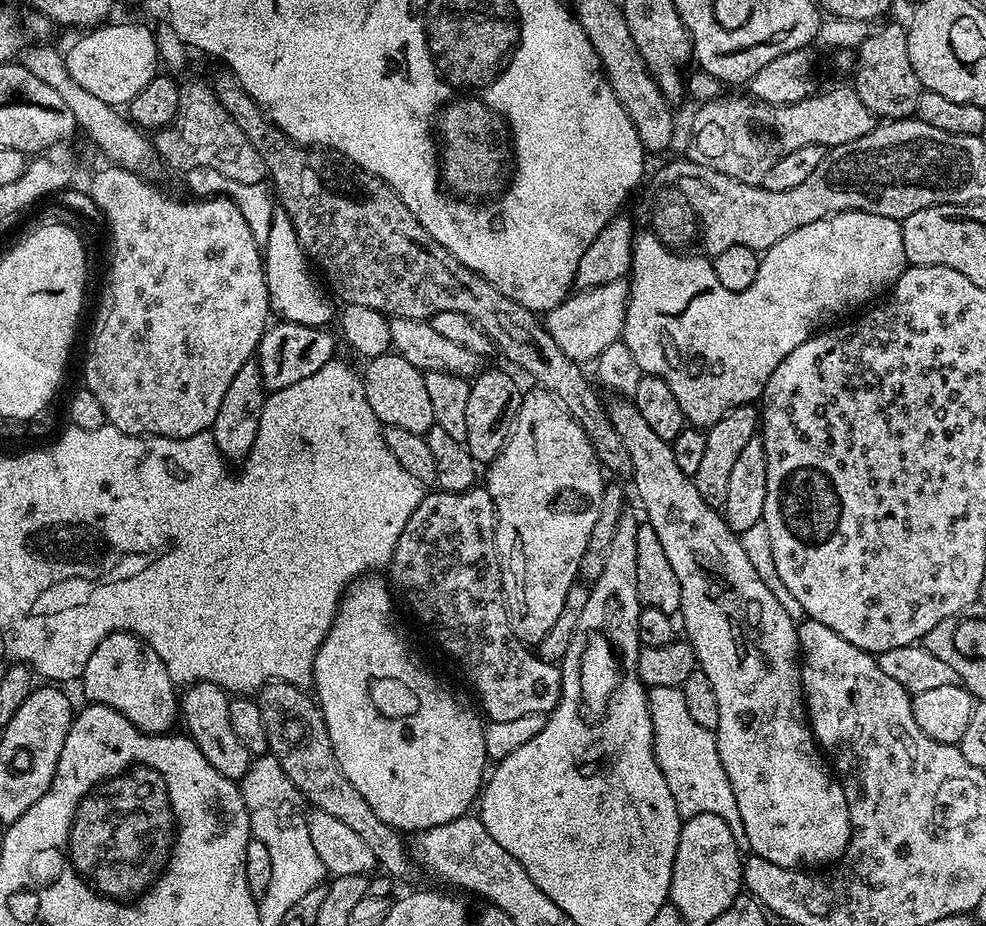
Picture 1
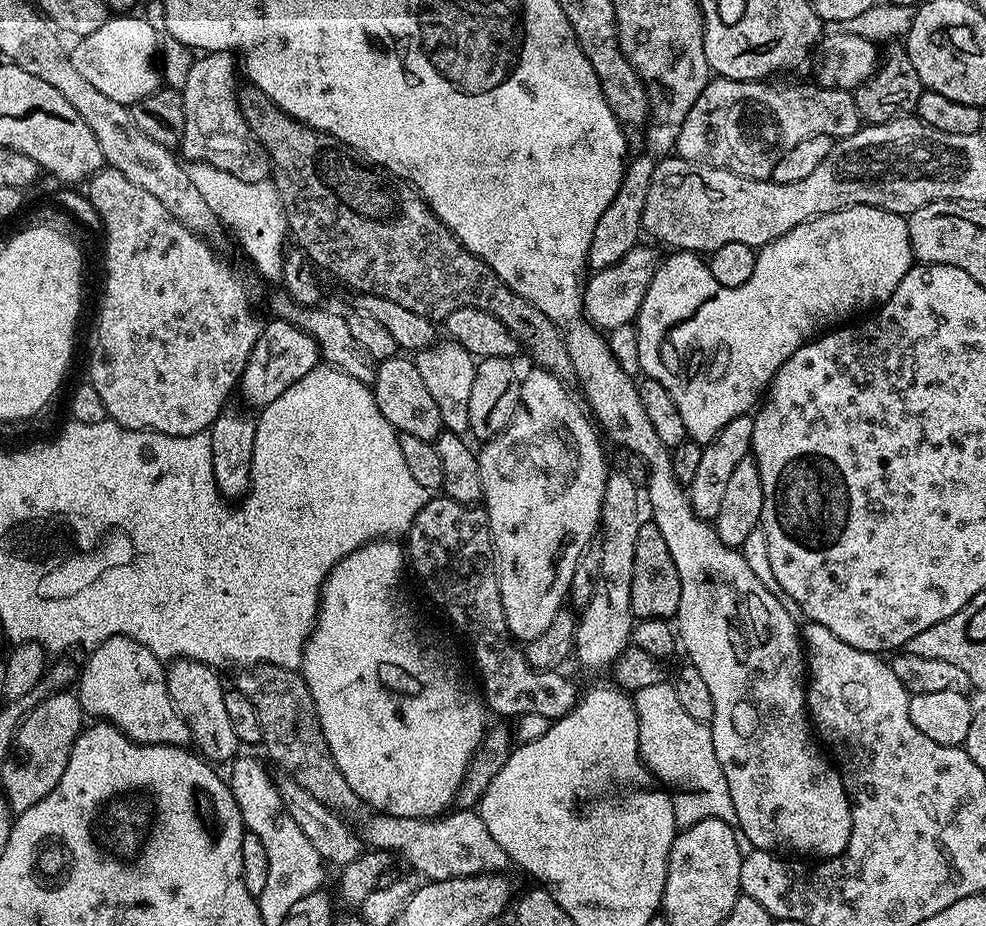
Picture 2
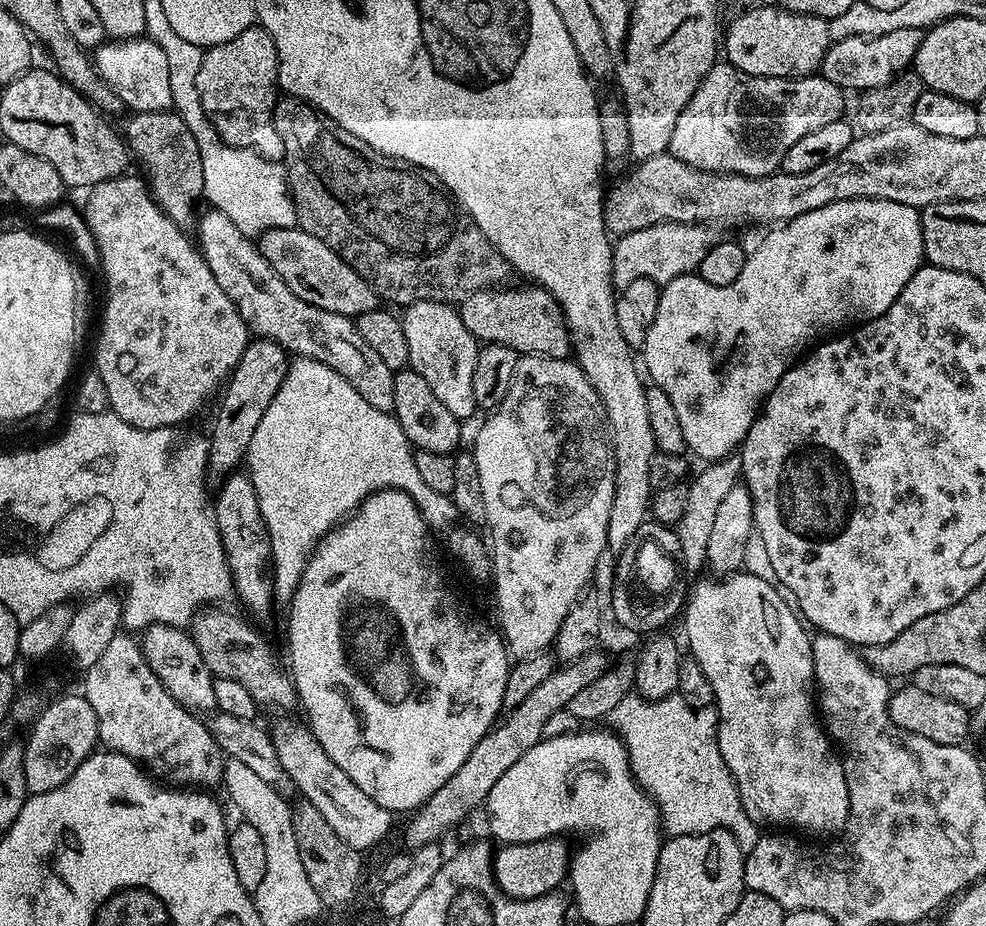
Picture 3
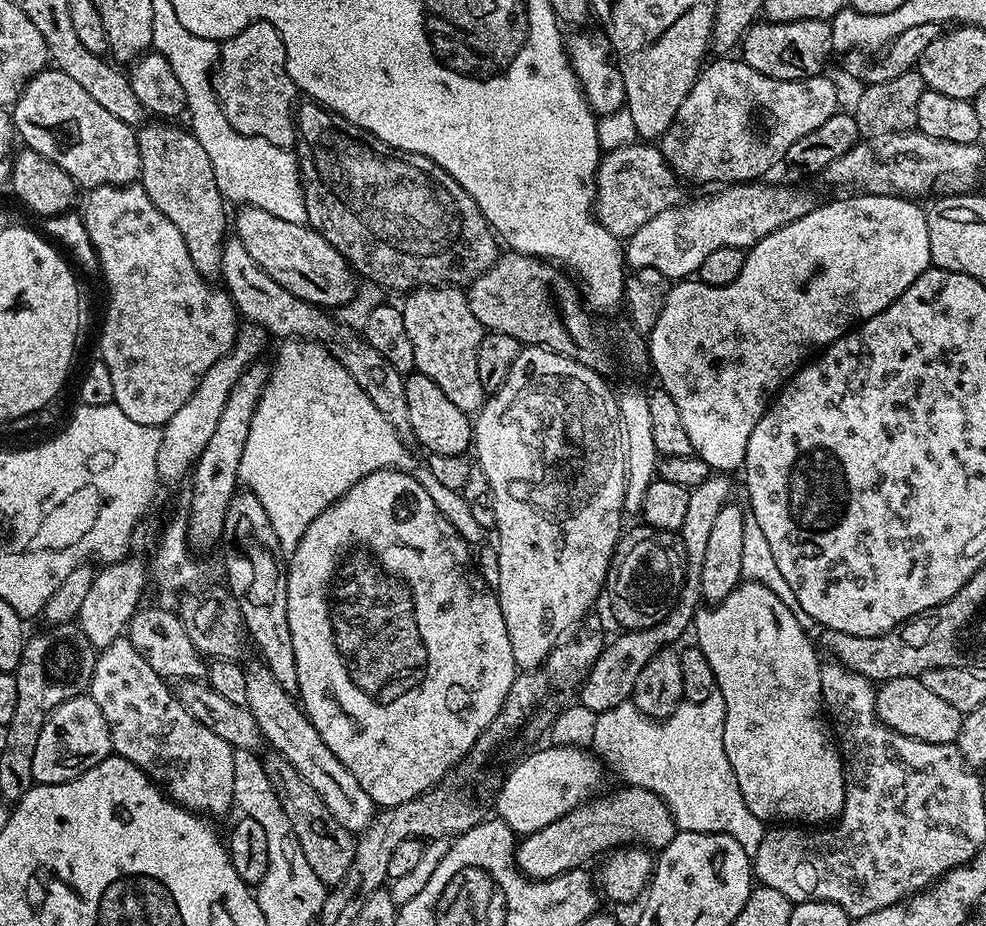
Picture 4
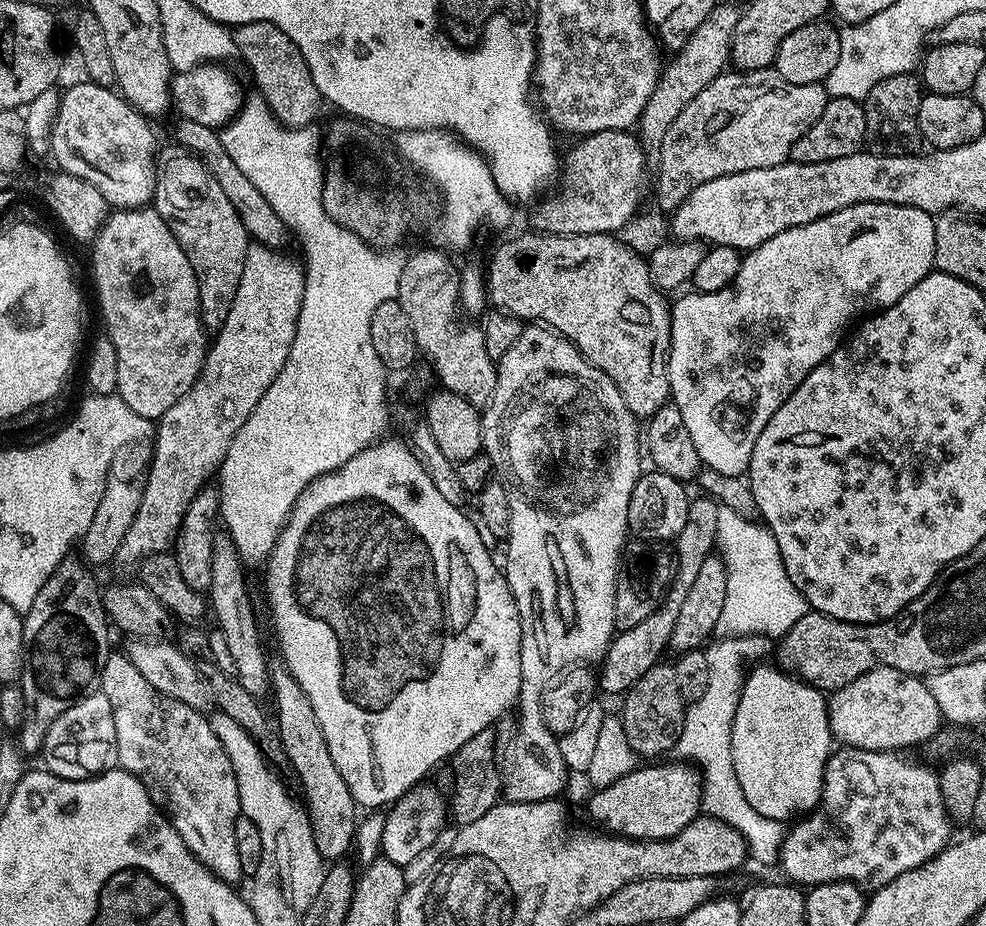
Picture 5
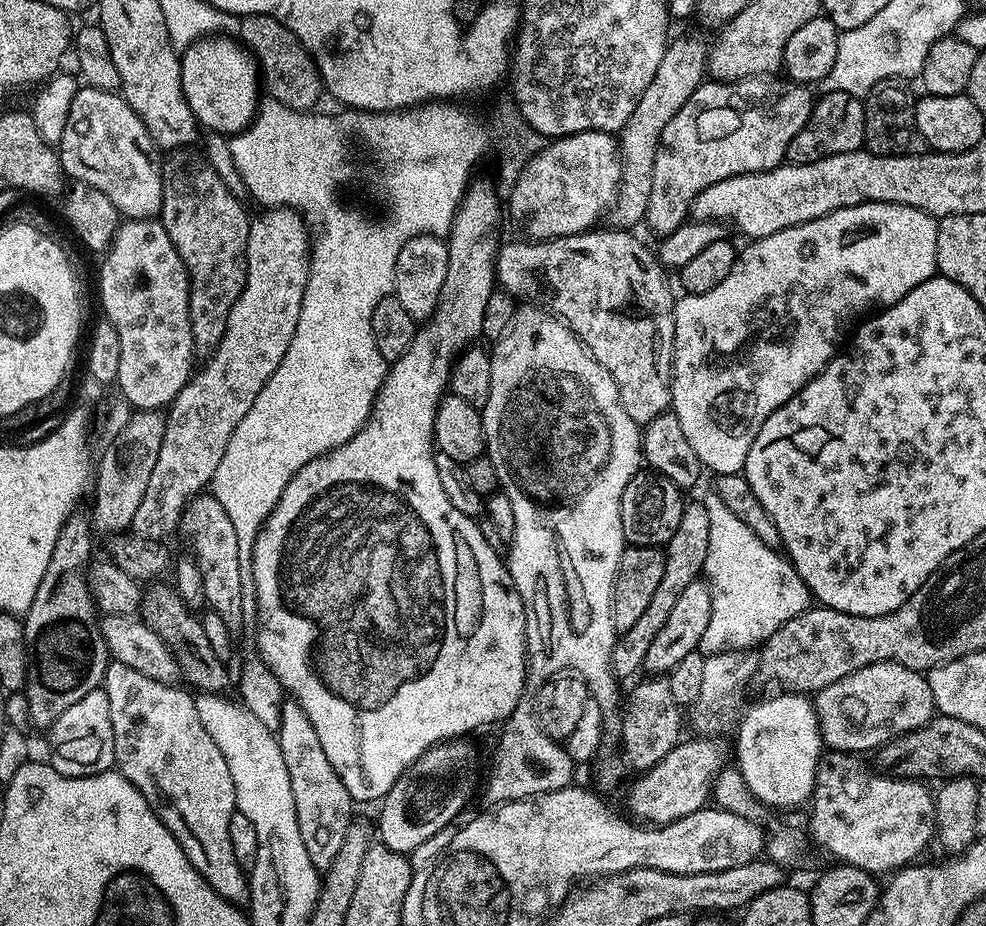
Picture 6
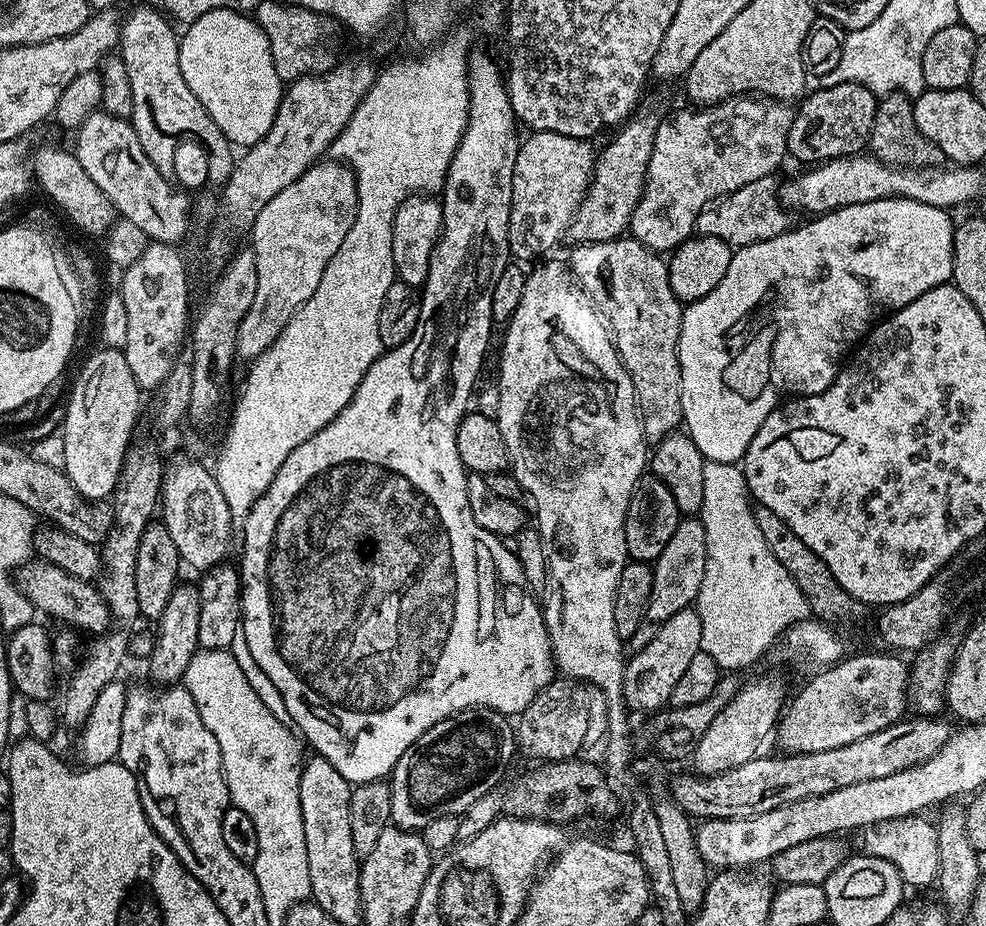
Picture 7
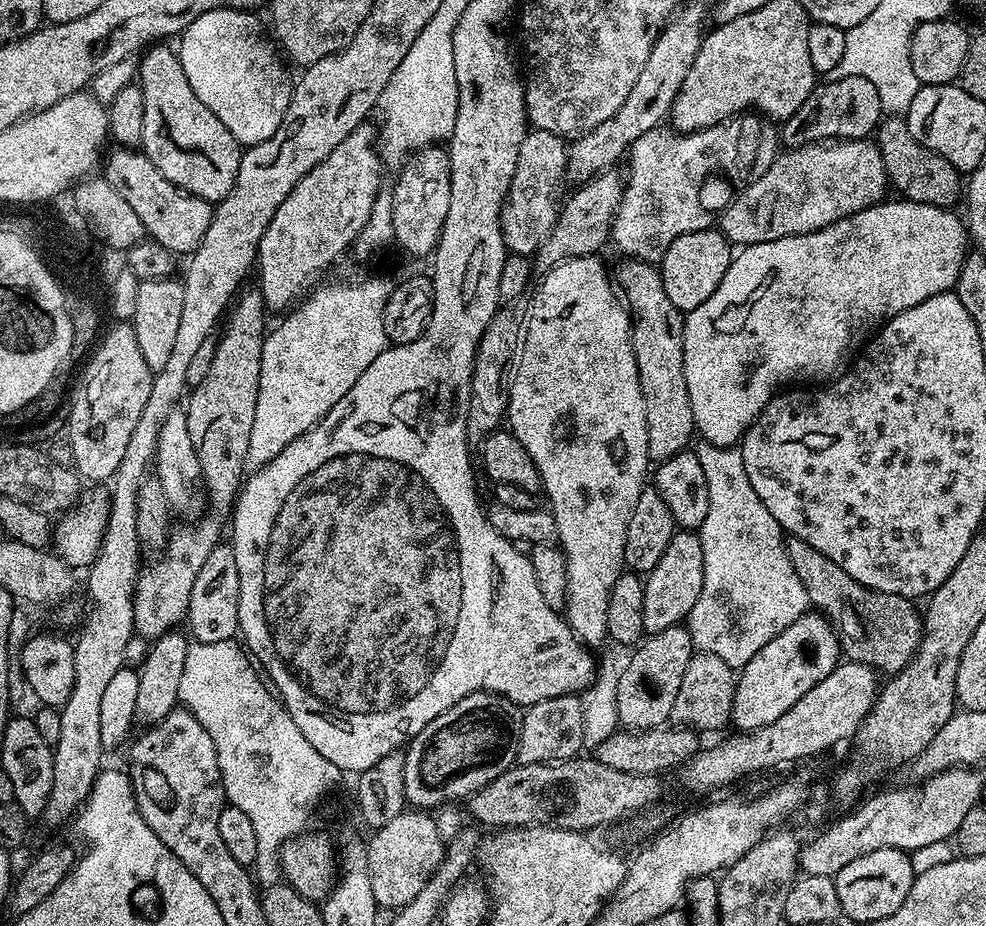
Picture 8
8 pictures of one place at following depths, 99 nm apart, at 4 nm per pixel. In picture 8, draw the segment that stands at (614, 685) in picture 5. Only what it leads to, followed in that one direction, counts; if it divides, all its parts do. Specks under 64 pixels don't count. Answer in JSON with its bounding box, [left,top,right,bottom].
[642,530,704,636]

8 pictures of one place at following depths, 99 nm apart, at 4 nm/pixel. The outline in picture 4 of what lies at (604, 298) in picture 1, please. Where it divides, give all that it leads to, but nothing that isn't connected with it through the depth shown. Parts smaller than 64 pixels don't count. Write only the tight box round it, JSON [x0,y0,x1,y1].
[626,182,817,282]

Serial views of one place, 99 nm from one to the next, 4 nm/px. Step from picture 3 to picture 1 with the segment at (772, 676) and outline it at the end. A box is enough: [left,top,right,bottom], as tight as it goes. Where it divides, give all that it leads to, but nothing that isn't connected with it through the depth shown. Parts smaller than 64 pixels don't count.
[618,422,852,870]

